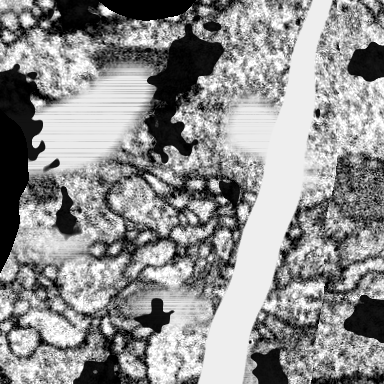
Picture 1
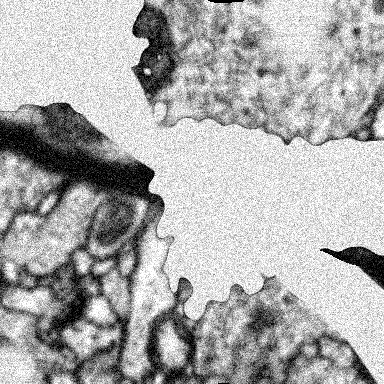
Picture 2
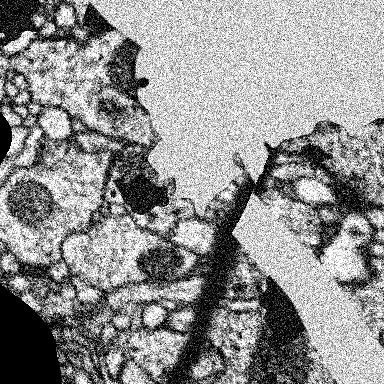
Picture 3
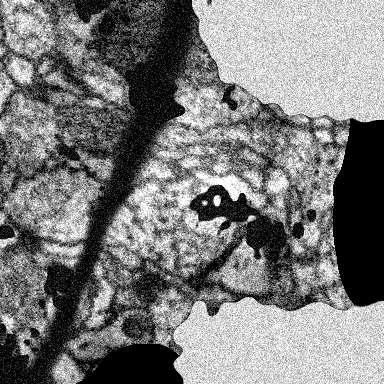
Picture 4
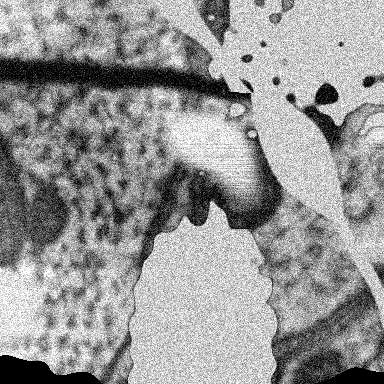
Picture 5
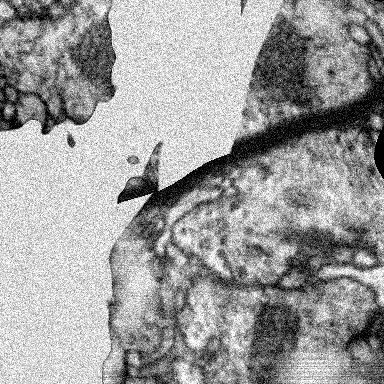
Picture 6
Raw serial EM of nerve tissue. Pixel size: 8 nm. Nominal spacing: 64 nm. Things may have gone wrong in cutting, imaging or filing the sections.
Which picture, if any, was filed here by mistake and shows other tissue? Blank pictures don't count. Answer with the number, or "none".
5

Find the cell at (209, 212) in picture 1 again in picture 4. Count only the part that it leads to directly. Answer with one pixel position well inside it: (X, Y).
(104, 137)

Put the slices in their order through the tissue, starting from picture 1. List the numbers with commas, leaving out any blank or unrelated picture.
1, 2, 6, 3, 4

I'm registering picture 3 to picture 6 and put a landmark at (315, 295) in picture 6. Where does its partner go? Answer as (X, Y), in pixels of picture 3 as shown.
(352, 278)

